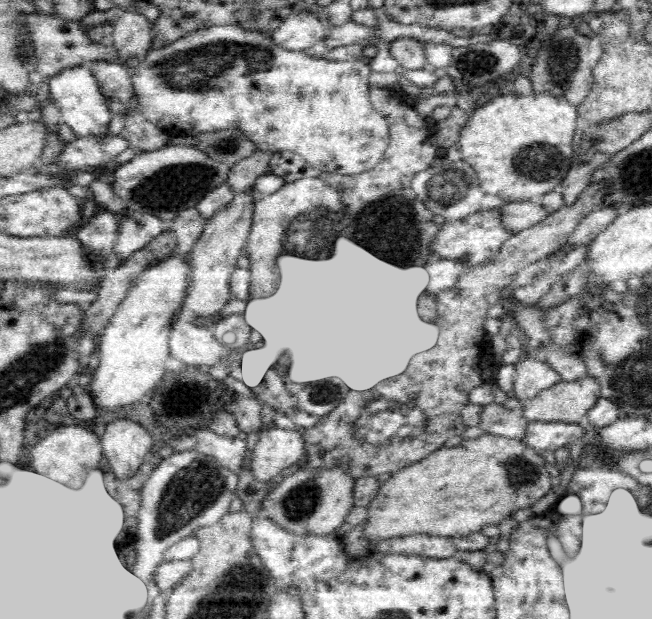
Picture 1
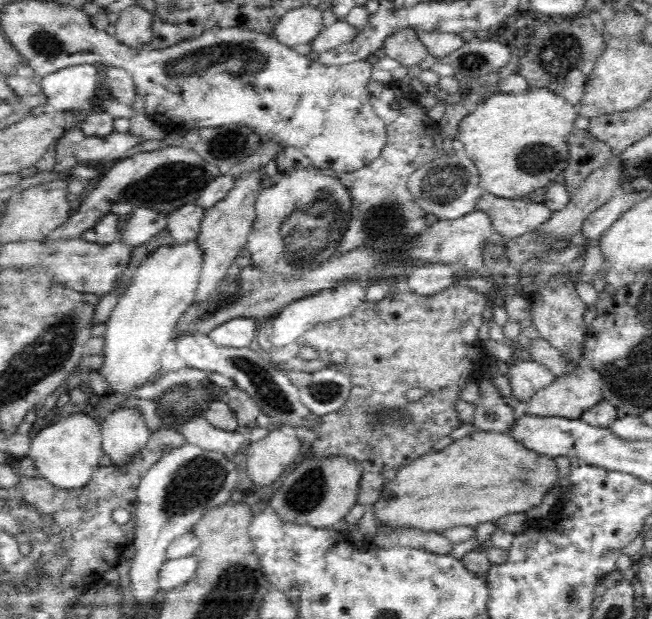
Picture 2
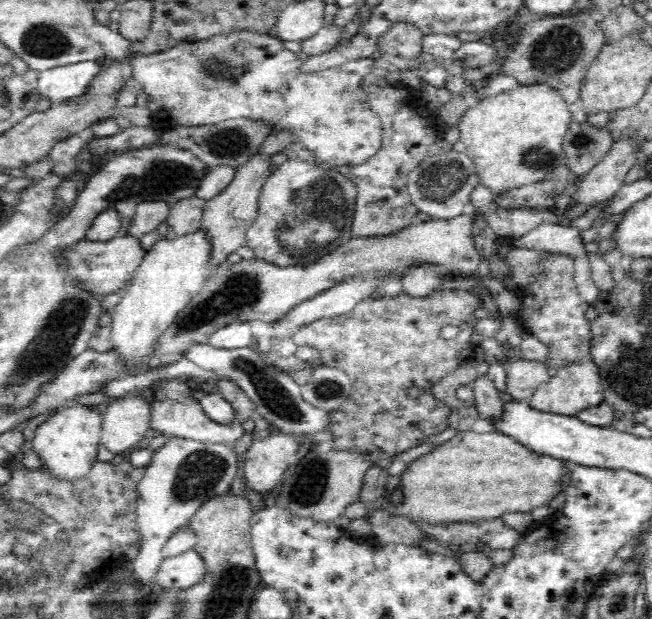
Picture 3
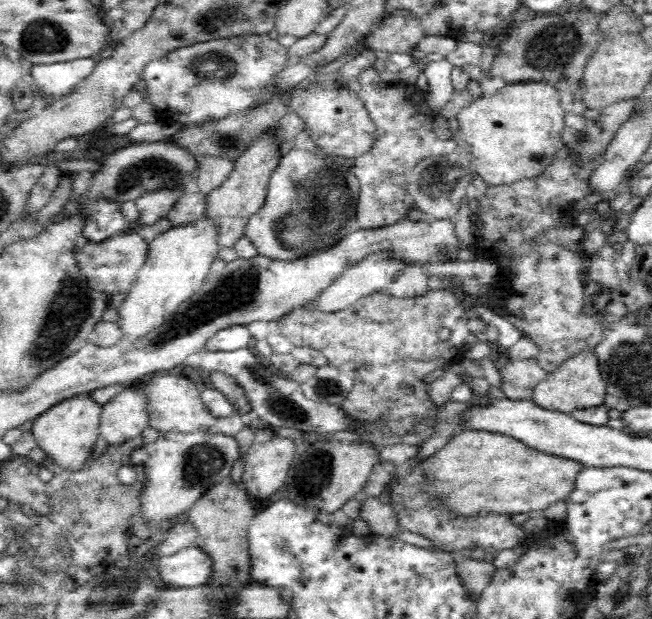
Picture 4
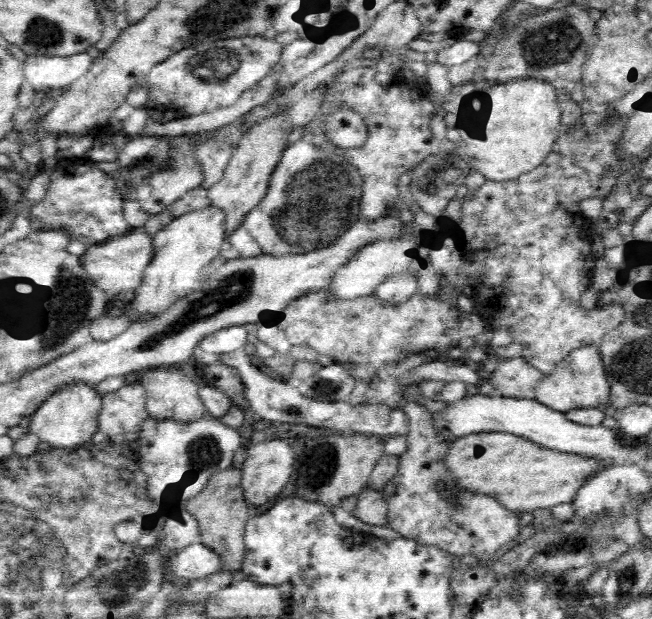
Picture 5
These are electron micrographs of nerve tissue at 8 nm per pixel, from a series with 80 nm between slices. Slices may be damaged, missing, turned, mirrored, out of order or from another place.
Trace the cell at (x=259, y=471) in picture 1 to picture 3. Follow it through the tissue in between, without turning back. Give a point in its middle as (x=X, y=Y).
(x=268, y=460)

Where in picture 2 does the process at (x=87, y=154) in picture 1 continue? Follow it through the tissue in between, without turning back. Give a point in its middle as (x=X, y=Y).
(x=108, y=149)

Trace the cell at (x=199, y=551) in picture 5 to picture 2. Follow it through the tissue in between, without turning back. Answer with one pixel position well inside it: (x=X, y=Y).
(x=175, y=573)

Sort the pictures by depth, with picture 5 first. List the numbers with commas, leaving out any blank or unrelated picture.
5, 4, 3, 2, 1

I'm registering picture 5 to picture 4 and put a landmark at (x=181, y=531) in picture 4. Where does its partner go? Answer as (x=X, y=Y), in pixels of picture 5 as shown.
(x=181, y=531)

